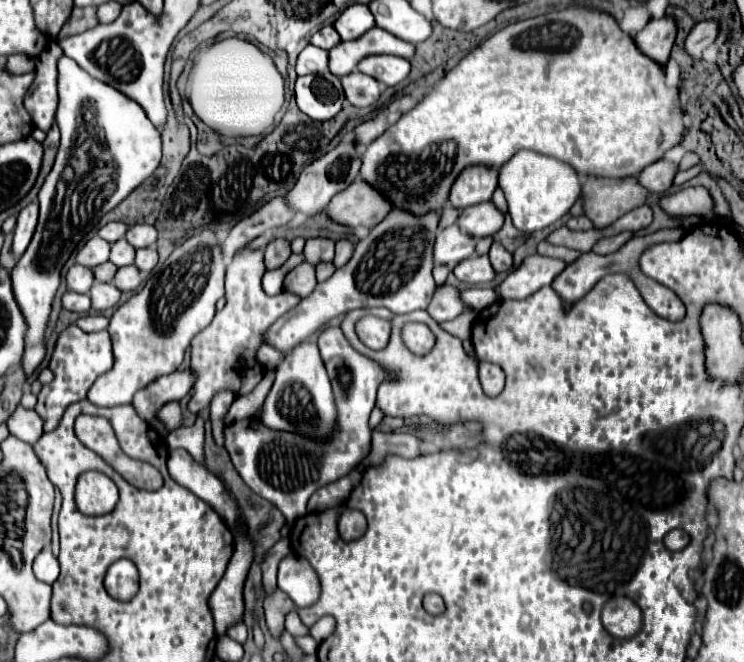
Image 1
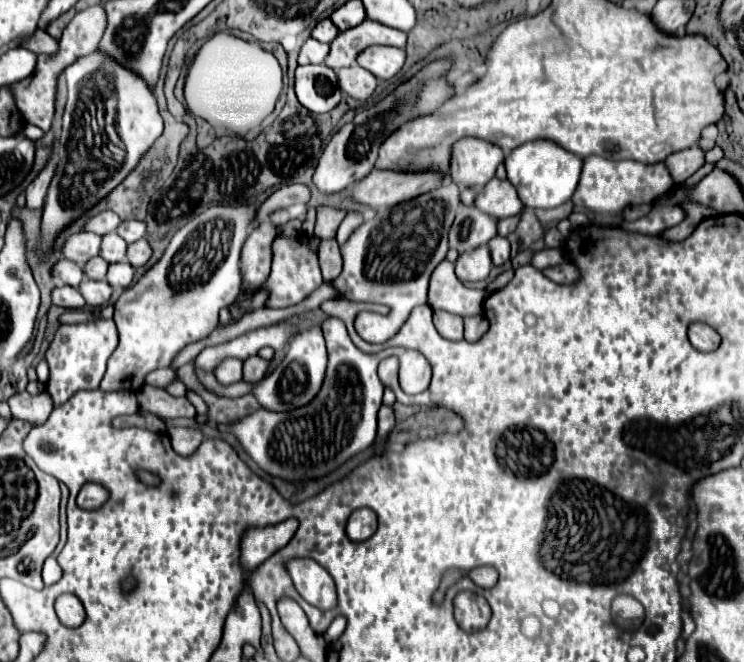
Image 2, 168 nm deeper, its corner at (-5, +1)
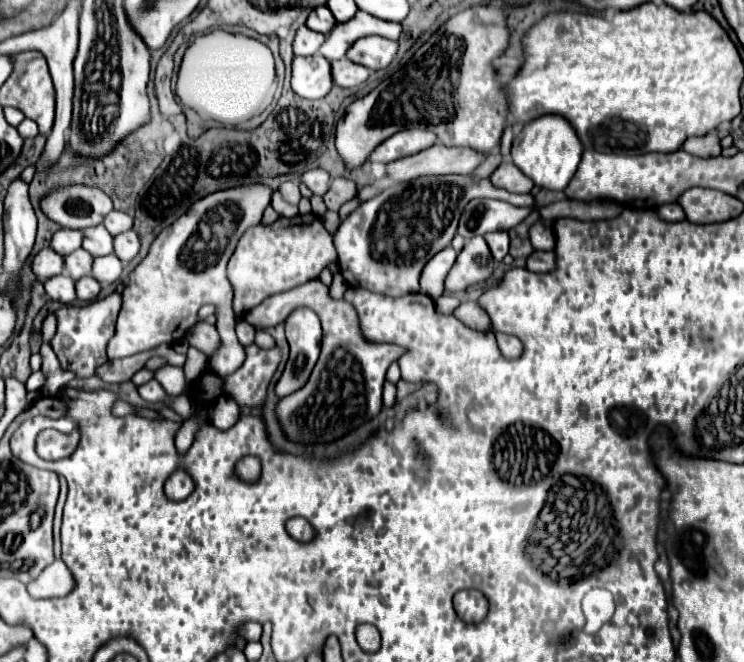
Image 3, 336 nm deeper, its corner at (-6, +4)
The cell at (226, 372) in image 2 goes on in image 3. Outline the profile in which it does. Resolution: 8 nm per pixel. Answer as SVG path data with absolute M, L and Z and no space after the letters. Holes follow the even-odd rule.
M250 184L250 186L218 190L218 192L204 196L202 200L196 200L180 218L174 220L174 224L164 228L152 242L146 258L130 272L128 286L122 292L124 302L122 302L122 310L120 310L120 316L116 322L116 334L108 342L108 358L114 360L114 358L132 356L132 354L150 350L162 342L176 342L176 340L184 338L184 334L198 322L200 306L214 304L216 318L218 318L216 328L220 330L222 346L214 354L210 368L222 376L238 370L238 366L242 366L242 362L244 362L244 348L238 342L236 332L234 332L236 318L232 312L232 288L230 288L230 282L226 280L226 264L228 264L240 236L244 234L244 230L254 224L260 224L262 212L270 204L270 198L272 198L272 188L266 184Z

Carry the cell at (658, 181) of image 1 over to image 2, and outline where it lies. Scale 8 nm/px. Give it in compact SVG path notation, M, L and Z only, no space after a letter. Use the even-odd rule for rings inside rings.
M695 145L691 149L677 151L675 155L669 155L669 159L663 161L671 179L675 181L675 185L681 185L685 179L689 179L705 163L703 155L705 153Z

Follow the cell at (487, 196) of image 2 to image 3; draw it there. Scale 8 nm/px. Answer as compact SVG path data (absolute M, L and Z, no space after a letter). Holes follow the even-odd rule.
M502 162L490 178L496 186L506 188L506 190L516 192L516 194L526 194L534 186L534 182L518 166L514 166L512 162Z

